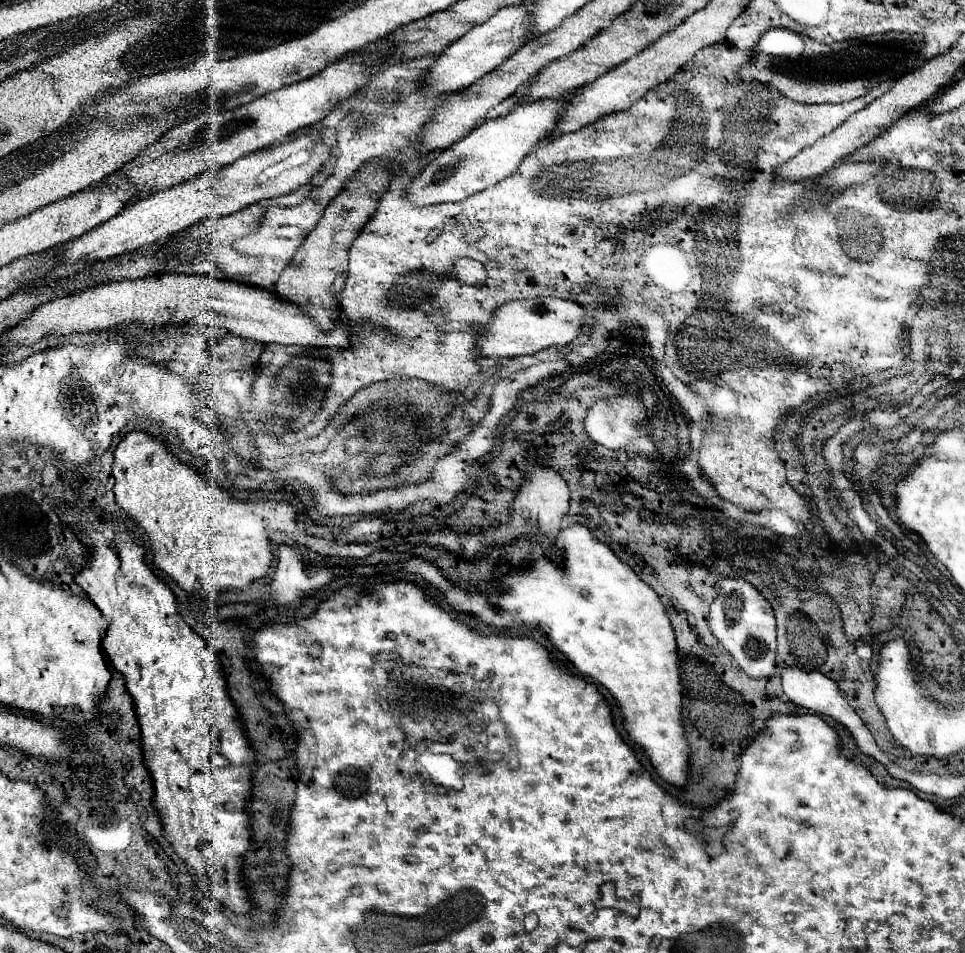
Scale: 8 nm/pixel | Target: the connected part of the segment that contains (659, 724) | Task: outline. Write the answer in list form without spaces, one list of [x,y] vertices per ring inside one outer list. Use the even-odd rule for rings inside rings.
[[[568,526],[558,534],[554,542],[558,548],[566,552],[564,564],[556,566],[544,556],[530,568],[504,576],[502,582],[506,582],[508,590],[498,596],[492,596],[492,610],[490,600],[484,594],[468,594],[468,590],[452,586],[432,564],[424,560],[412,560],[412,566],[416,566],[416,572],[420,572],[420,576],[432,588],[442,592],[446,604],[454,612],[476,616],[486,626],[498,626],[508,630],[524,626],[528,630],[544,630],[548,642],[562,656],[566,656],[568,662],[582,676],[596,680],[614,696],[628,736],[644,750],[658,776],[664,782],[670,782],[672,786],[684,788],[688,784],[690,772],[690,744],[682,724],[682,684],[676,636],[664,610],[664,604],[660,602],[656,592],[648,584],[644,584],[628,564],[618,560],[616,554],[604,542],[596,540],[586,526]]]

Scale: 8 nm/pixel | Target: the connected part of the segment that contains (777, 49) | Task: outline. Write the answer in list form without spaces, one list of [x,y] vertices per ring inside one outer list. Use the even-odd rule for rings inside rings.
[[[774,28],[758,40],[752,60],[738,72],[738,82],[760,82],[778,94],[802,104],[838,104],[866,96],[874,86],[894,80],[918,66],[924,40],[918,34],[886,32],[862,38],[862,42],[820,44],[792,30]]]

